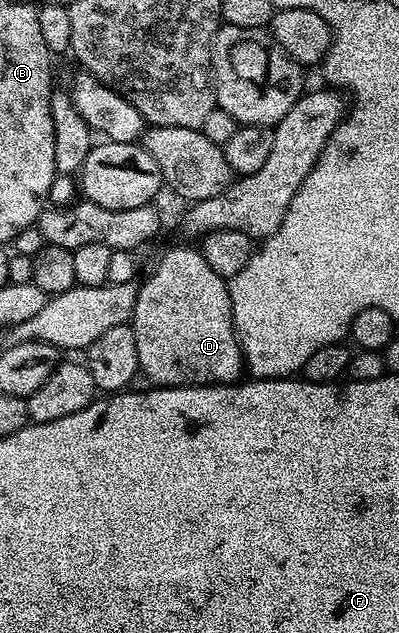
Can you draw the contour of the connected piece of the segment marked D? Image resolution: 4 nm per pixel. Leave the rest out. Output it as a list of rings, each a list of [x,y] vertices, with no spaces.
[[[177,245],[169,249],[157,261],[153,274],[144,282],[140,282],[137,290],[137,302],[133,308],[131,318],[133,334],[135,335],[135,351],[139,351],[140,372],[150,377],[152,384],[157,387],[176,387],[179,385],[232,385],[242,380],[241,373],[246,372],[245,356],[241,354],[241,345],[237,342],[237,333],[233,330],[233,312],[231,311],[231,299],[226,278],[215,275],[211,267],[207,267],[207,259],[203,259],[200,248],[184,249]]]

